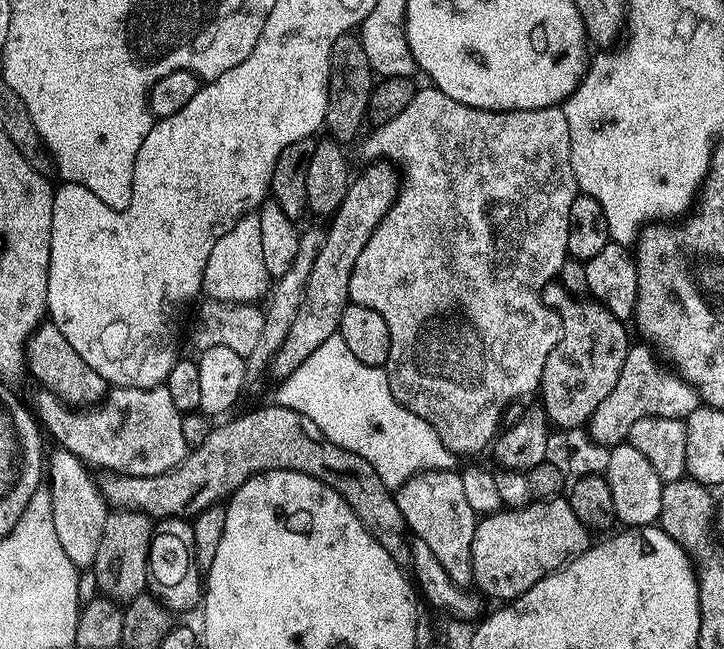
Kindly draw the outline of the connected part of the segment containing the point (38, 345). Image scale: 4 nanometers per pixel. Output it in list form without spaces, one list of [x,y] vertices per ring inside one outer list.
[[[42,322],[32,331],[32,336],[26,343],[24,358],[27,371],[32,371],[33,378],[40,383],[39,387],[47,392],[52,392],[60,400],[65,400],[70,405],[95,405],[109,391],[108,381],[104,380],[102,374],[98,374],[98,370],[91,368],[78,355],[78,350],[74,350],[74,346],[66,342],[62,330],[58,330],[58,326],[51,322]]]

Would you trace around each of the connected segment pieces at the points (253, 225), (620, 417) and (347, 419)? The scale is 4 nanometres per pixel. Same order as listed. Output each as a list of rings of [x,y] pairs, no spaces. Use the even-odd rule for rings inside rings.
[[[259,215],[243,216],[210,250],[210,262],[206,262],[203,291],[213,300],[229,300],[239,304],[259,301],[269,291],[270,277],[266,262],[262,262],[262,230]]]
[[[639,343],[629,347],[626,362],[622,362],[622,374],[618,374],[618,382],[614,382],[614,390],[602,398],[602,406],[598,406],[592,415],[590,435],[603,446],[625,443],[630,434],[630,426],[634,426],[634,422],[639,422],[641,418],[657,416],[684,420],[695,408],[701,407],[702,401],[695,386],[671,367],[663,368],[655,347]]]
[[[338,334],[332,336],[332,360],[308,358],[278,388],[274,398],[277,405],[310,418],[330,442],[366,458],[389,490],[401,488],[419,472],[453,467],[454,454],[442,446],[434,426],[394,398],[387,371],[358,362]]]

